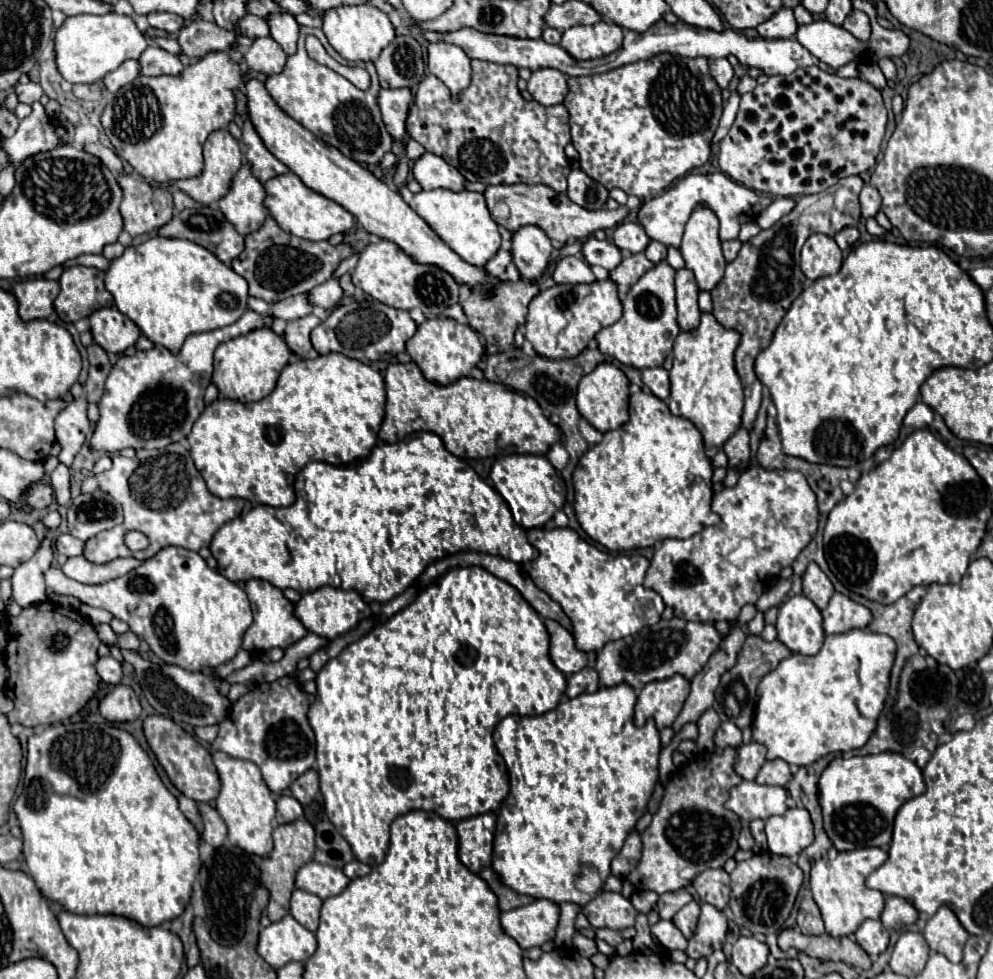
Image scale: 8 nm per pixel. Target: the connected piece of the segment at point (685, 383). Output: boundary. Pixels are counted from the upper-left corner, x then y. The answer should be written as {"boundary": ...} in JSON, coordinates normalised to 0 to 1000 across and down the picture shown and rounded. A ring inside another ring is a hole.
{"boundary":[[[706,320],[702,336],[686,338],[678,352],[674,420],[694,428],[706,440],[710,457],[728,457],[746,434],[748,393],[738,369],[744,346],[746,342],[728,334],[718,320]]]}

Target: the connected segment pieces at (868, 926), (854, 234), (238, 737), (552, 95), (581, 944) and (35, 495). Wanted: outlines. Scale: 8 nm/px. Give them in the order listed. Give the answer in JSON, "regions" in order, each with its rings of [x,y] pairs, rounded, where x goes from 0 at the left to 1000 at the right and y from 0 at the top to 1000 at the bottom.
{"regions":[[[[873,939],[867,943],[867,947],[861,953],[861,961],[877,975],[881,982],[885,973],[889,973],[895,965],[895,951],[889,947],[887,941],[883,939]]],[[[851,232],[851,234],[847,234],[847,236],[841,240],[841,246],[843,246],[843,250],[845,250],[849,256],[855,254],[857,250],[861,250],[863,244],[865,244],[865,236],[863,236],[861,232]]],[[[283,692],[275,698],[261,698],[235,718],[233,728],[223,736],[219,755],[212,759],[215,767],[227,767],[231,773],[255,777],[269,800],[269,804],[283,812],[291,802],[317,783],[317,751],[309,736],[315,710],[307,708],[297,692]]],[[[547,70],[539,73],[531,87],[535,99],[549,109],[567,105],[571,97],[571,77],[561,70]]],[[[579,953],[579,955],[577,955],[577,967],[579,967],[587,978],[591,978],[591,980],[597,978],[597,975],[601,973],[601,965],[599,965],[599,961],[587,957],[585,953]]],[[[35,493],[35,497],[31,497],[31,502],[27,502],[27,514],[31,514],[33,520],[41,522],[47,520],[55,510],[55,504],[49,495],[43,493]]]]}

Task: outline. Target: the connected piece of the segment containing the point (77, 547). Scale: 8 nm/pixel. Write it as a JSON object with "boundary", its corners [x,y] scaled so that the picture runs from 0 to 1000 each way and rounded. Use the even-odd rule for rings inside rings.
{"boundary":[[[61,544],[57,551],[55,551],[55,563],[65,567],[65,569],[76,569],[76,567],[84,567],[84,559],[86,555],[82,551],[76,551],[74,546],[69,544]]]}

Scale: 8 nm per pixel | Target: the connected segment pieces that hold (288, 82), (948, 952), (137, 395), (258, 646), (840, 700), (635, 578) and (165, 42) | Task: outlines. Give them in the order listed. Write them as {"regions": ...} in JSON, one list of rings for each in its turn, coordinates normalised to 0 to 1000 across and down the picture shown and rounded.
{"regions":[[[[303,28],[299,54],[289,58],[289,66],[281,77],[269,77],[267,91],[291,120],[295,120],[315,138],[333,146],[337,152],[341,152],[345,158],[360,166],[366,164],[370,169],[378,169],[386,162],[390,154],[394,154],[394,138],[390,136],[388,126],[382,117],[382,109],[378,105],[378,97],[384,91],[378,68],[374,62],[364,64],[364,68],[370,70],[374,77],[374,89],[370,93],[364,93],[341,75],[317,64],[307,52],[307,38],[311,34],[319,36],[319,32],[321,30]]],[[[950,924],[934,941],[930,957],[940,971],[952,975],[958,984],[966,984],[970,980],[970,967],[976,959],[976,953],[966,943],[962,933]]],[[[249,316],[247,322],[235,332],[190,342],[180,363],[156,352],[152,359],[138,359],[132,365],[122,365],[112,375],[106,389],[106,401],[100,412],[102,426],[92,446],[92,457],[102,461],[122,461],[126,457],[158,459],[186,448],[206,418],[204,401],[212,391],[217,352],[249,342],[261,334],[273,336],[275,328],[277,326],[273,322],[261,322]]],[[[253,591],[247,596],[247,606],[253,614],[253,622],[255,622],[255,638],[249,642],[247,651],[245,651],[245,663],[255,665],[255,667],[263,667],[275,661],[281,663],[289,663],[291,659],[295,659],[297,655],[305,653],[311,645],[307,642],[307,638],[297,630],[297,618],[285,608],[283,602],[275,600],[269,593],[263,591]]],[[[869,642],[833,649],[823,669],[805,669],[789,673],[784,681],[772,687],[764,698],[764,718],[758,736],[758,755],[772,763],[772,775],[789,775],[795,781],[817,781],[823,775],[869,763],[883,743],[883,732],[891,722],[895,689],[903,659],[895,649]]],[[[535,540],[531,542],[533,555],[543,563],[543,569],[535,575],[529,575],[527,581],[537,591],[537,596],[549,604],[557,614],[561,614],[571,630],[577,634],[577,649],[579,659],[583,665],[603,665],[609,657],[627,653],[631,649],[641,647],[644,642],[652,638],[660,638],[666,632],[666,626],[670,622],[668,612],[660,604],[652,604],[648,600],[650,583],[654,581],[654,571],[646,567],[625,567],[625,565],[611,565],[601,561],[599,557],[585,551],[577,540]]],[[[146,34],[146,38],[152,40],[156,46],[160,46],[162,50],[166,50],[166,52],[170,52],[174,56],[182,56],[182,48],[180,48],[178,40],[174,40],[174,38],[150,38],[148,34]]]]}

